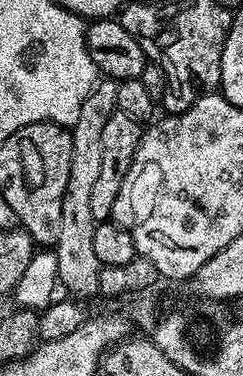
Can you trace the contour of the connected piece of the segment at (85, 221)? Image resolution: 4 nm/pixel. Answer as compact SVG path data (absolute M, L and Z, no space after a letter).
M100 78L89 97L81 103L81 113L77 113L77 121L69 129L73 141L69 185L65 185L65 197L61 197L61 234L57 236L53 253L57 257L59 283L67 286L72 291L70 294L79 301L99 295L97 277L100 265L93 250L93 229L97 221L89 210L89 196L93 194L93 184L101 173L101 133L117 109L118 88L116 80Z

